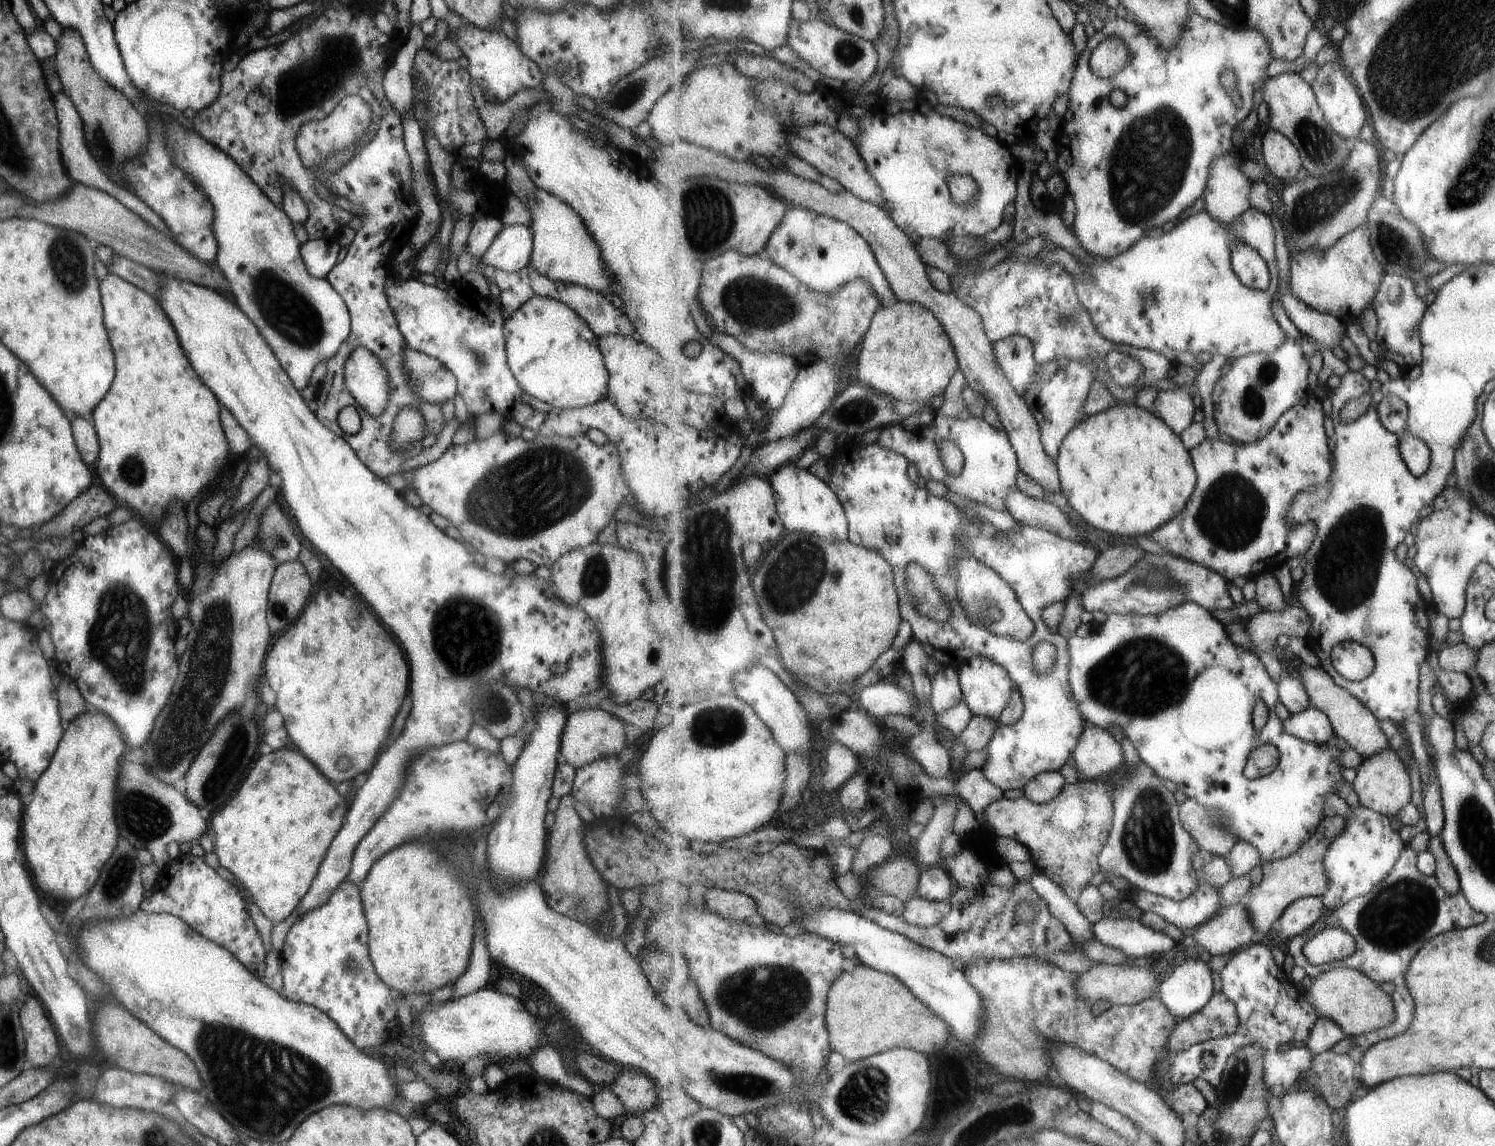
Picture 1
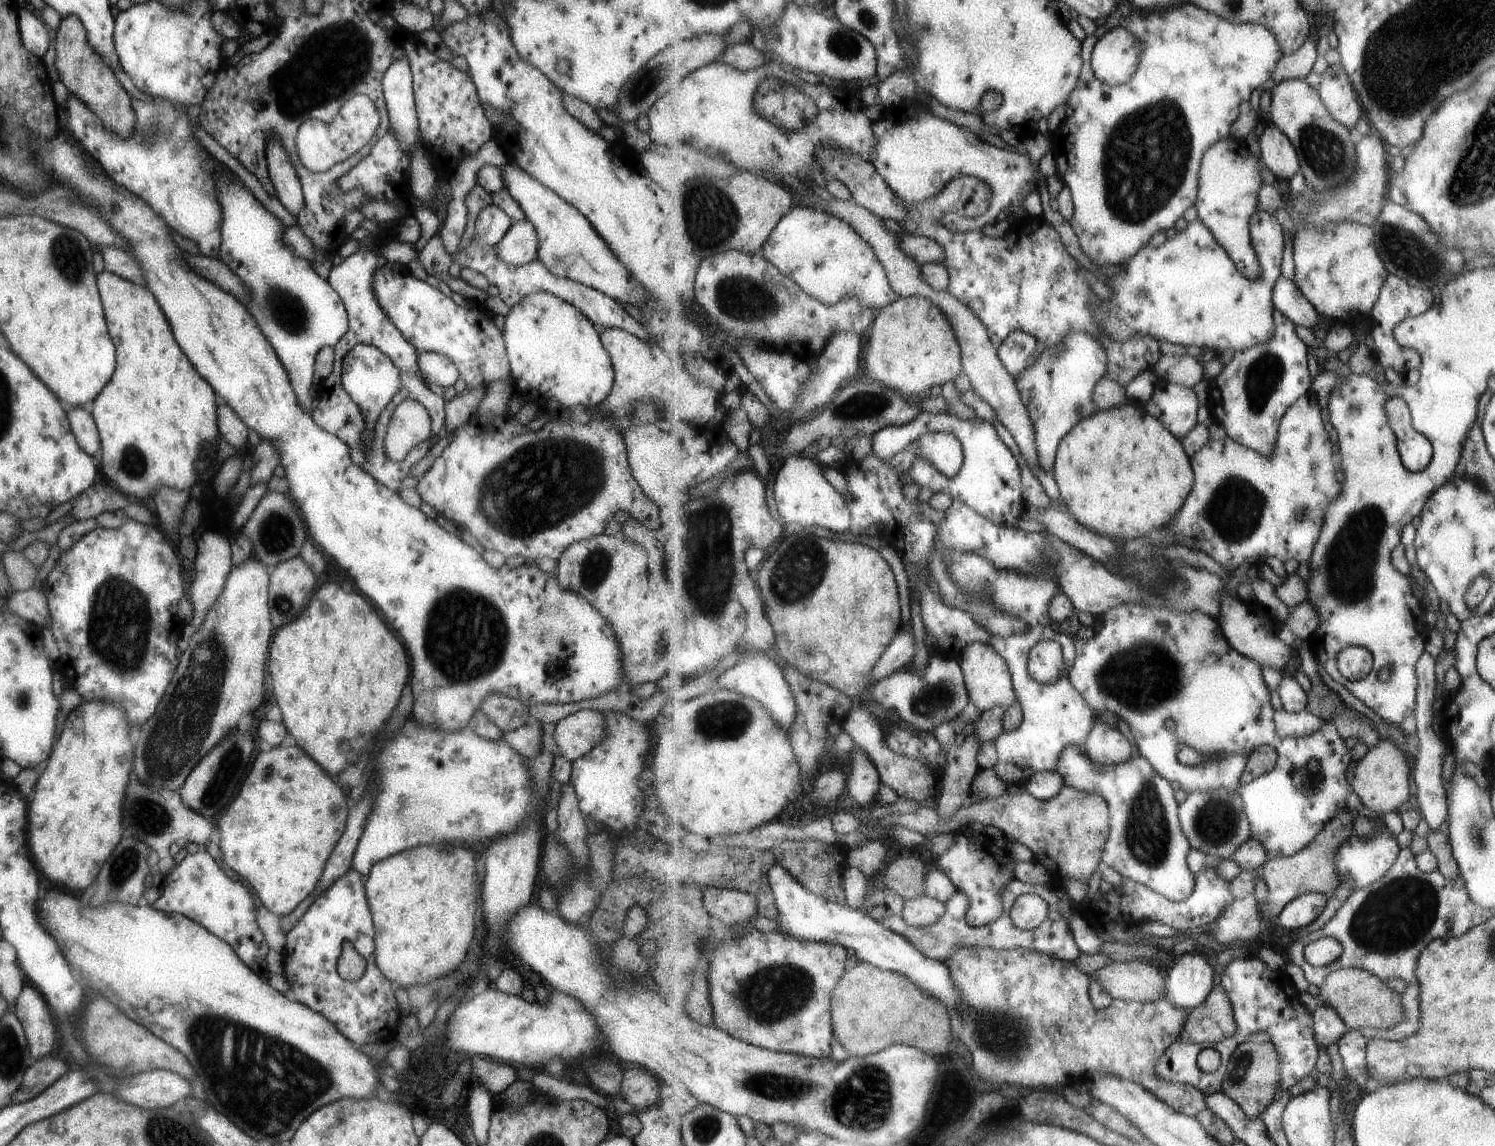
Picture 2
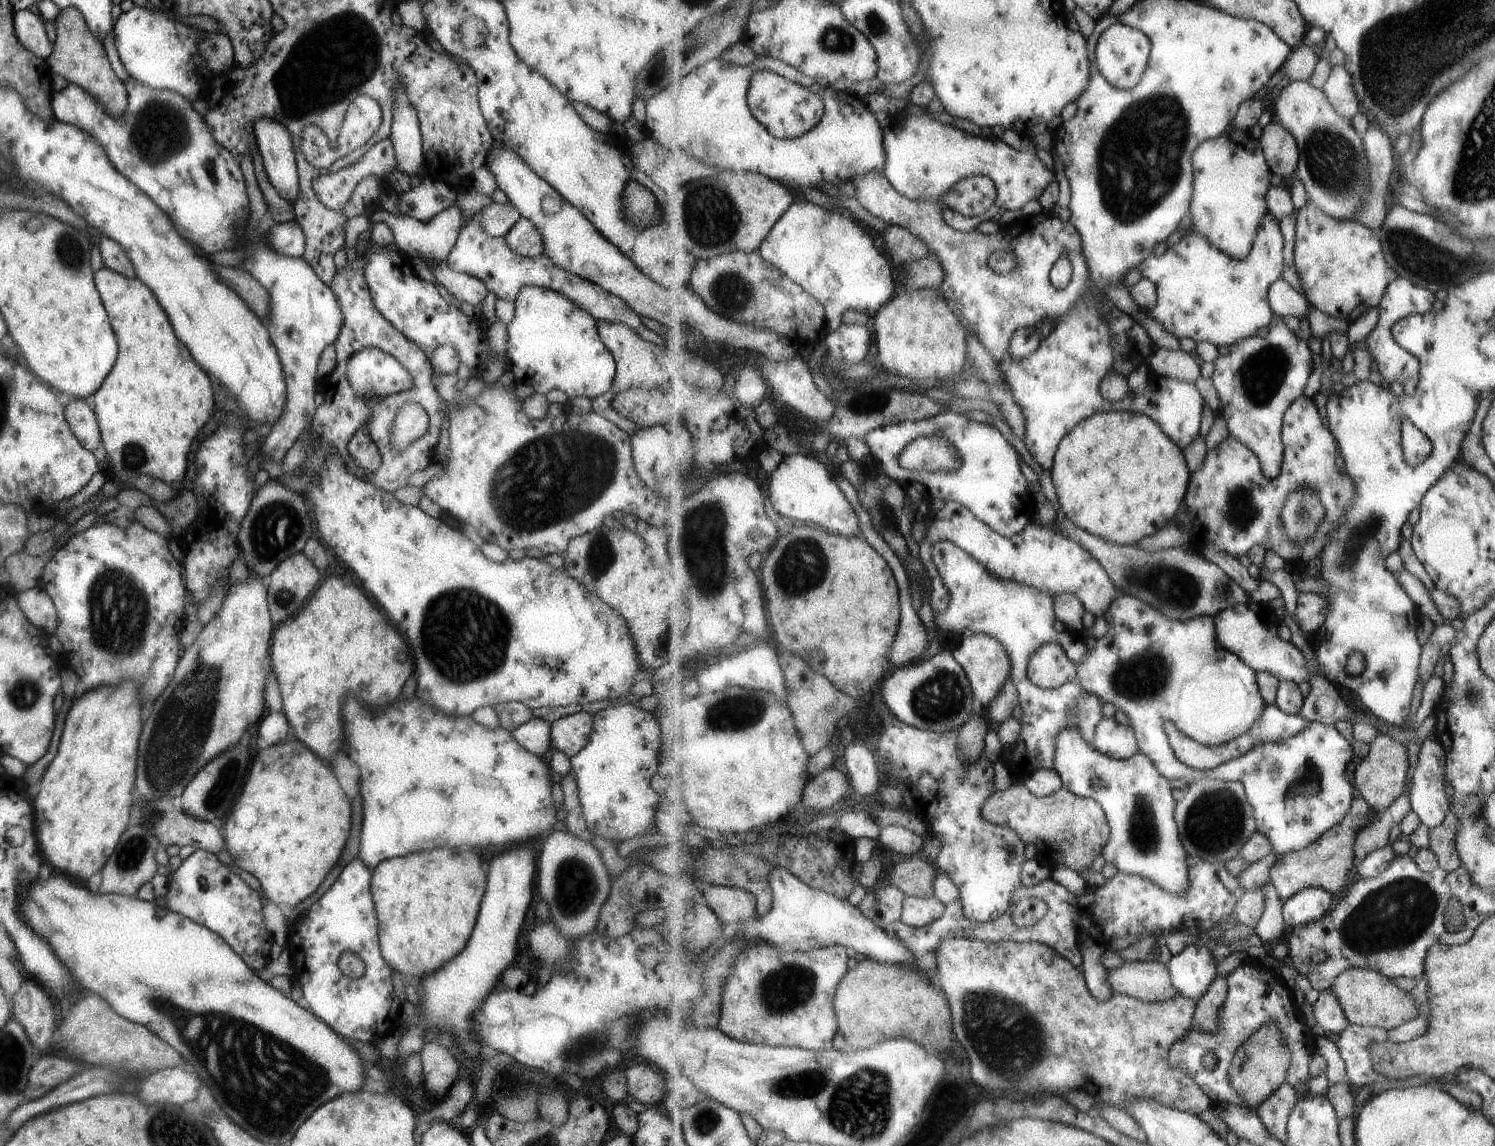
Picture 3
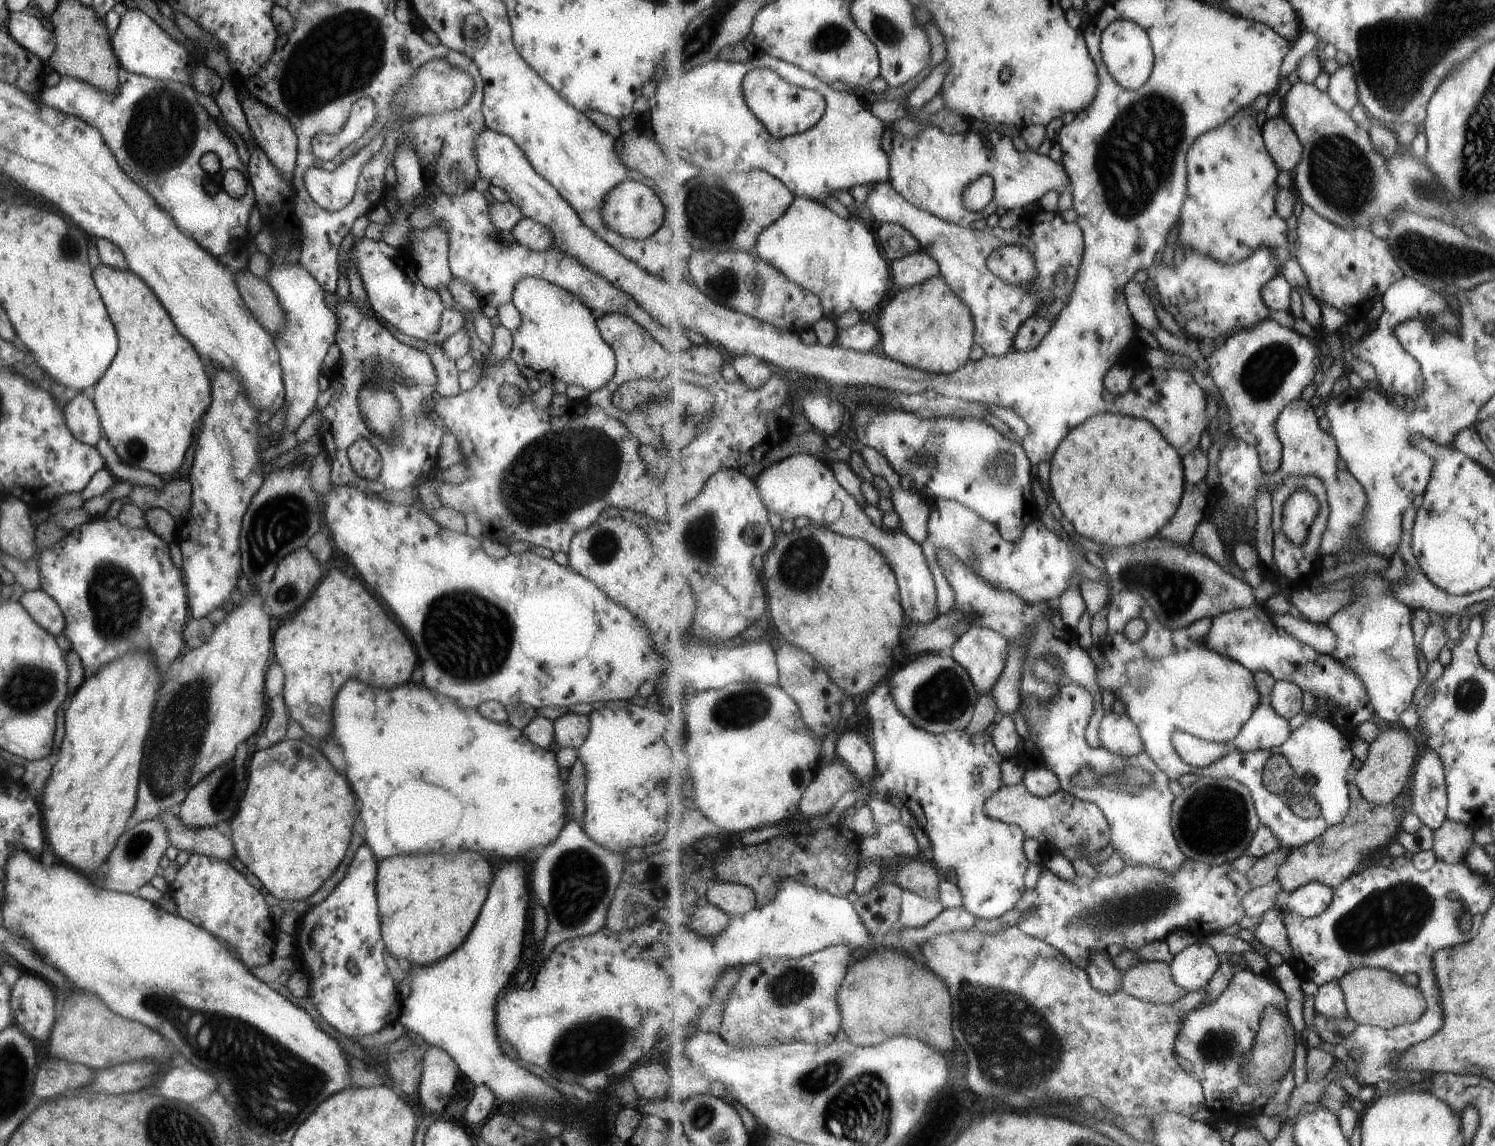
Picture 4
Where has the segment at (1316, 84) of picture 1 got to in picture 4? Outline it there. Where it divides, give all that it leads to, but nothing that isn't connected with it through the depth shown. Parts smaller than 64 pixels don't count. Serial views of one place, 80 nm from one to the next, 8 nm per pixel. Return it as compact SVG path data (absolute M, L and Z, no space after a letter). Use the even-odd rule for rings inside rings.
M1349 63L1344 67L1338 68L1329 76L1329 79L1329 86L1327 88L1329 96L1345 112L1351 112L1353 106L1360 102L1356 70Z

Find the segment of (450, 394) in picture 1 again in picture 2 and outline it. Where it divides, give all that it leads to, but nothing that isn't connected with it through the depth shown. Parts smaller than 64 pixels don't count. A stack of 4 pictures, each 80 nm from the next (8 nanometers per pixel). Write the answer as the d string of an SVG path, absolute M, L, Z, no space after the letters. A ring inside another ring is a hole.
M437 352L416 353L415 356L417 356L415 360L417 360L417 368L423 378L425 388L435 385L445 390L453 386L459 378L455 364L447 356L437 354Z

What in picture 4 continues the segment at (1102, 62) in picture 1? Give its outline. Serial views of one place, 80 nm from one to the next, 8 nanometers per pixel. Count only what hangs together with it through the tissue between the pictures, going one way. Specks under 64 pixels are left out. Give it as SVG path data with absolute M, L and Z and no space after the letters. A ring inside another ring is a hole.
M1128 20L1109 24L1102 36L1102 53L1110 73L1125 88L1137 90L1149 82L1155 66L1154 48L1149 33L1140 24Z

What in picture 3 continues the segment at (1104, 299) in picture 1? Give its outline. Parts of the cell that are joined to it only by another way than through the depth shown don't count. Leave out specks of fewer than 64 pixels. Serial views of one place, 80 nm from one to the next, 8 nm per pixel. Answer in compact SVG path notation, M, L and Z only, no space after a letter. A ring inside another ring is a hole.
M1271 214L1265 216L1264 224L1261 224L1260 232L1257 232L1252 255L1247 260L1236 261L1221 252L1207 236L1203 237L1192 230L1163 255L1157 257L1151 254L1137 266L1141 277L1156 287L1155 305L1145 307L1145 310L1177 340L1186 338L1195 344L1208 342L1221 351L1227 351L1233 344L1241 344L1241 340L1249 340L1249 336L1257 336L1272 326L1275 314L1269 302L1269 288L1283 278L1283 248L1285 244L1279 220Z

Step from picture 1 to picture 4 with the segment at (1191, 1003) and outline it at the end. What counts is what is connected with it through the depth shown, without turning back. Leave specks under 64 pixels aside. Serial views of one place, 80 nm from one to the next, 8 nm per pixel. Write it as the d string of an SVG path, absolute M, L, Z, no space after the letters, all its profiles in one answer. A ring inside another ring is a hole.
M1195 943L1175 955L1172 973L1188 992L1205 987L1210 983L1221 963L1221 956L1208 943Z

